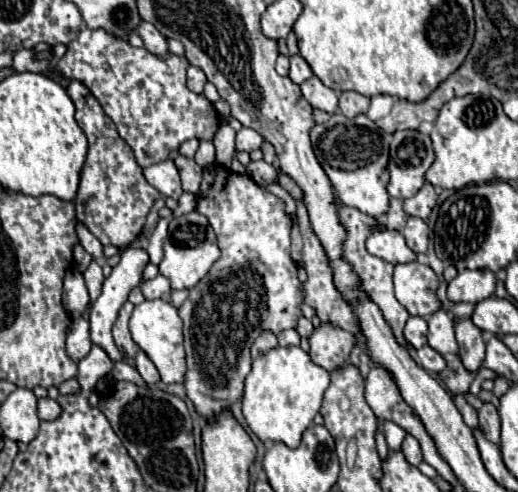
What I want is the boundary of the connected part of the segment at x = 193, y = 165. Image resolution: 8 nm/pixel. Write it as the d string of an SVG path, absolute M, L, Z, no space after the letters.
M177 156L175 164L177 164L179 174L181 174L183 190L191 192L191 194L197 194L199 186L201 186L201 180L203 180L203 168L195 160L185 158L185 156Z

